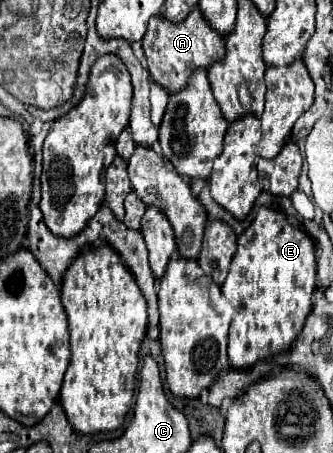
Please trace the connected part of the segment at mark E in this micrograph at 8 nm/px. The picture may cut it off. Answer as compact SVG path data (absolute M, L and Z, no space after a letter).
M260 207L250 227L238 237L238 251L232 259L228 277L222 285L226 299L234 301L238 311L230 325L228 335L228 359L234 369L248 369L258 359L282 353L300 335L304 321L312 309L312 293L316 289L316 259L314 243L300 225L290 225L288 217L280 211Z

